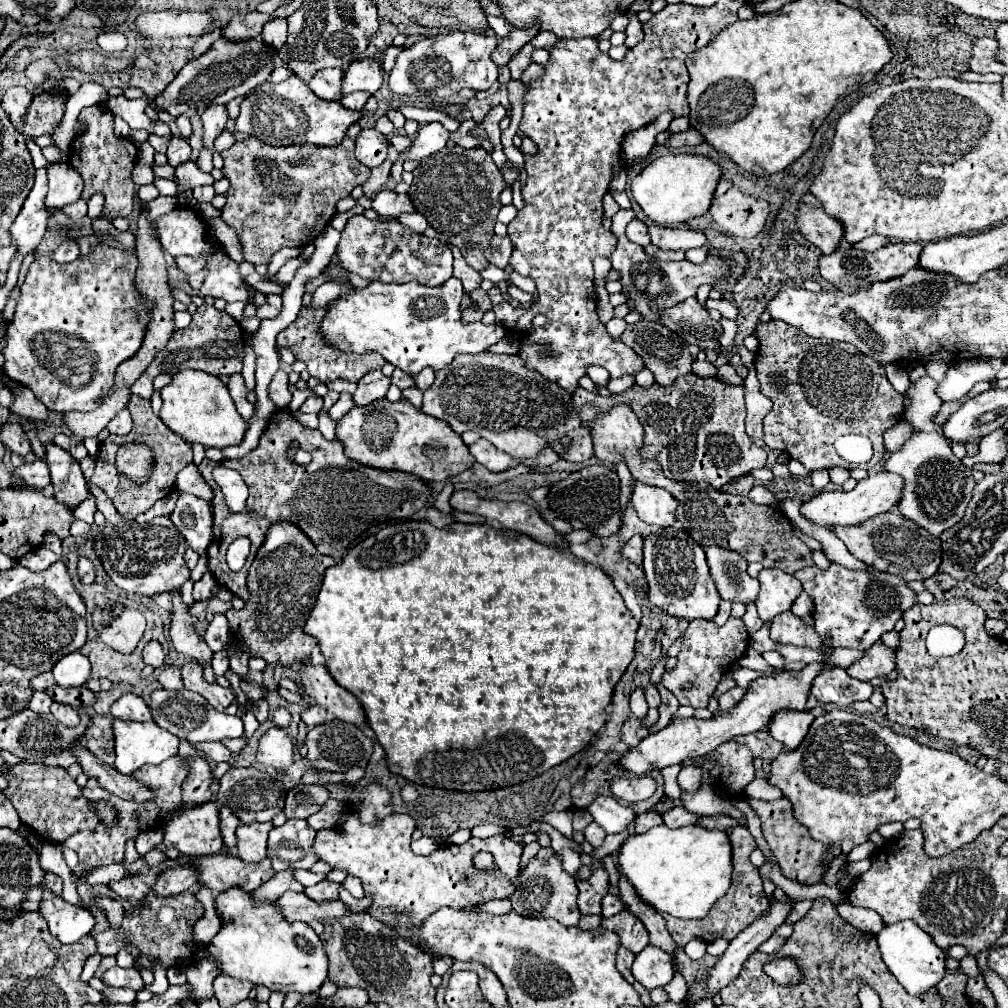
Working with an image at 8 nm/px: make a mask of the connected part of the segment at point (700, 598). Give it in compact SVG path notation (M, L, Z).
M680 524L650 534L644 540L644 572L650 586L648 600L652 606L660 608L662 612L674 618L684 618L684 620L694 620L694 618L712 620L716 616L720 596L710 578L704 550L690 536L686 536Z

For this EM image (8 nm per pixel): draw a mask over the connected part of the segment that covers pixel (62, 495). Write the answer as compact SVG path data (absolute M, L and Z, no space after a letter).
M56 444L46 446L46 464L52 474L54 498L70 508L76 508L88 498L88 486L82 476L80 464Z

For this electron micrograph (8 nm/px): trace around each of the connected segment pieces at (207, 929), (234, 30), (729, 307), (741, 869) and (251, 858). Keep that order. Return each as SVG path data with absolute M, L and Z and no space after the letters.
M198 888L196 892L198 900L202 902L204 906L204 916L196 922L196 928L194 928L194 936L196 936L196 944L210 944L212 938L216 936L216 932L220 930L220 918L216 913L216 904L214 904L214 896L210 890L206 888Z
M248 12L248 14L240 14L234 16L224 28L222 28L222 36L226 40L232 42L244 42L244 40L252 40L256 36L260 36L262 26L270 20L268 14L262 12Z
M724 298L722 300L706 300L706 306L718 310L724 318L730 318L730 320L736 320L736 316L738 316L738 308L730 300L724 300Z
M736 826L736 828L728 830L728 838L732 840L732 868L734 870L732 870L732 888L728 888L724 898L720 898L710 908L708 916L702 918L702 920L680 920L680 918L672 918L672 916L664 914L666 928L680 948L686 946L686 942L690 942L692 938L700 938L704 942L714 942L716 938L732 940L740 930L744 930L748 924L752 924L752 920L756 920L762 912L768 910L770 902L766 900L760 872L748 860L750 852L756 848L752 834L748 832L746 826Z
M272 822L264 824L242 824L236 830L238 836L238 856L244 862L260 862L266 858L266 840L272 830Z

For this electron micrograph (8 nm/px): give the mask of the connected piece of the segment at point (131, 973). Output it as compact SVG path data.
M112 966L110 970L106 970L100 980L108 986L122 986L122 988L134 988L134 990L142 990L144 982L138 974L136 968L120 968L120 966Z

